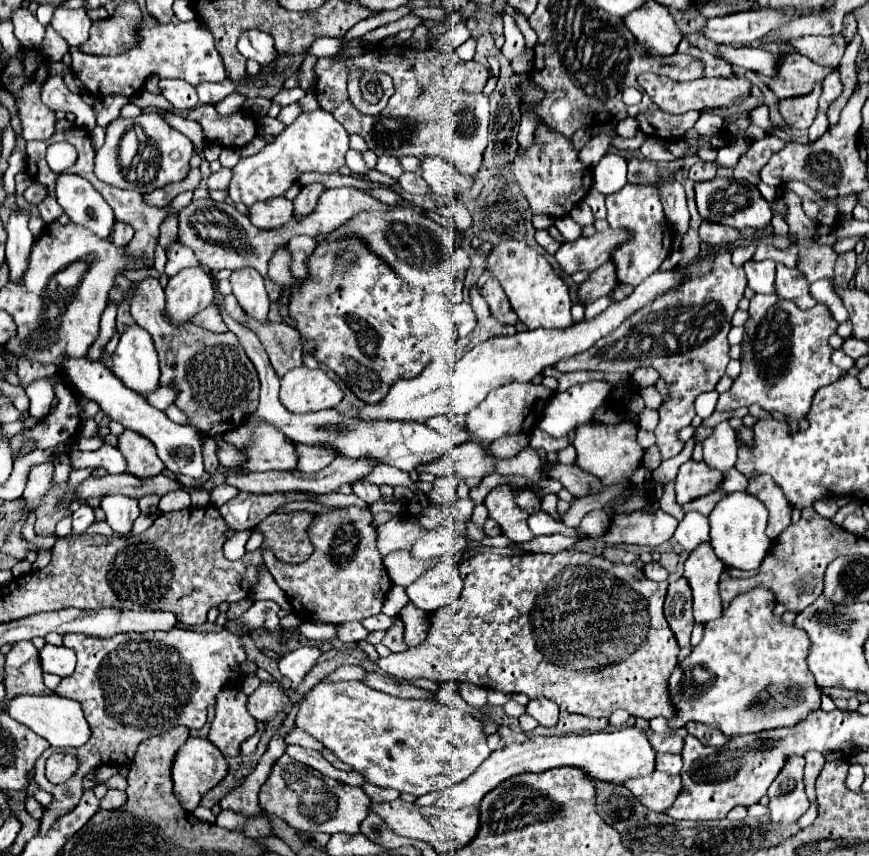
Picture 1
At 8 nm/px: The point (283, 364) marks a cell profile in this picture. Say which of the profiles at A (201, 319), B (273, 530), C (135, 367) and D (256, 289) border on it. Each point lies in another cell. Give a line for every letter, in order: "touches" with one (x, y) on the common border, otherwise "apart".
A: touches (217, 308)
B: apart
C: apart
D: touches (246, 313)

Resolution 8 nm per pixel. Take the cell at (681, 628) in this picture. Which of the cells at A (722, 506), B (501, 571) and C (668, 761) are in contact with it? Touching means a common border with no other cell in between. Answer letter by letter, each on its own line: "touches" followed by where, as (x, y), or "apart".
A: apart
B: touches (666, 619)
C: apart

